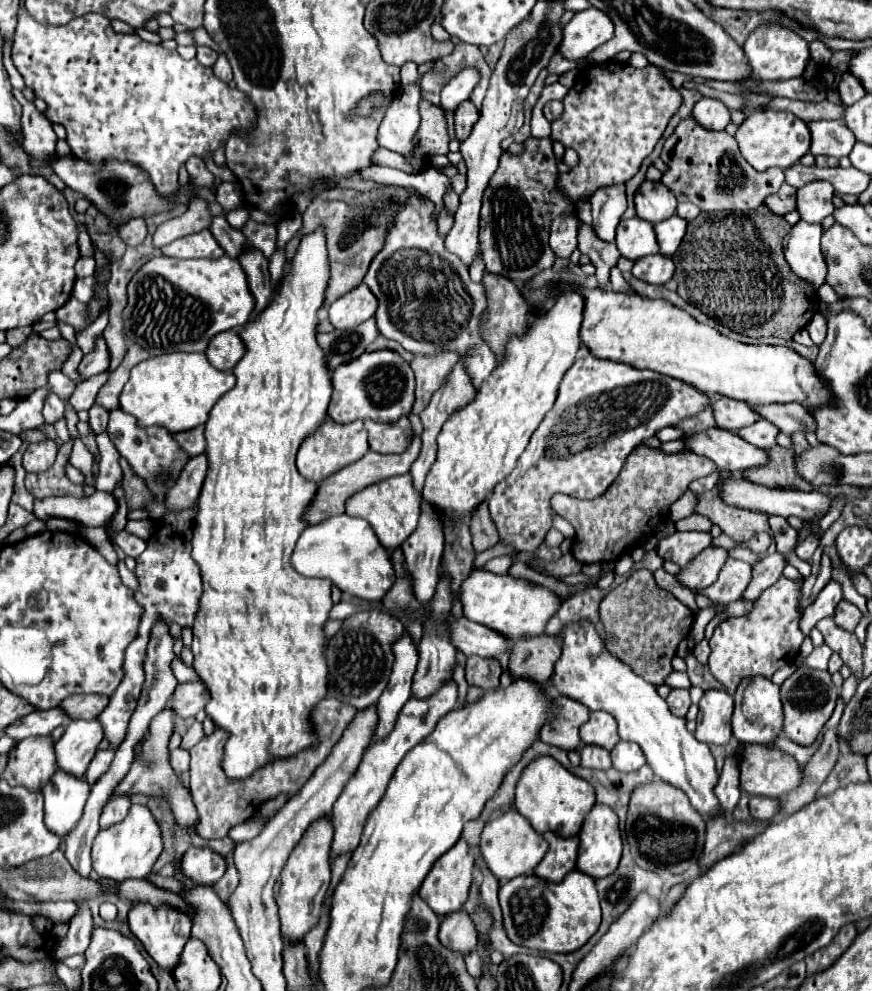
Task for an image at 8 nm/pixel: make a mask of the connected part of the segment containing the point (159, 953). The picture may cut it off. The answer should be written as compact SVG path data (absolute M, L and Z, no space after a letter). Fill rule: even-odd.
M136 902L132 906L132 910L128 912L128 924L132 934L144 944L146 952L158 962L160 968L172 968L178 964L178 958L182 954L184 944L190 940L190 926L192 920L186 912L168 906L168 904L160 904L160 906L152 906L148 902Z

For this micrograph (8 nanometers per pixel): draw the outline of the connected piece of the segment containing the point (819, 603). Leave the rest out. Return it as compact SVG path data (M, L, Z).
M828 582L824 586L824 590L816 596L816 600L804 608L804 614L800 618L800 630L804 636L810 636L810 630L816 626L818 620L832 616L836 604L842 600L842 592L840 592L840 584L838 582Z

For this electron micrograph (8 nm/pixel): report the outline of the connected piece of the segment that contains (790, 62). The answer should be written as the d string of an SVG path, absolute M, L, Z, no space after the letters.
M760 26L756 28L746 44L744 44L744 52L748 54L748 62L752 62L752 70L754 70L754 78L760 80L790 80L790 78L800 78L804 74L804 68L808 64L810 52L808 52L808 44L796 36L792 30L782 28L782 26Z

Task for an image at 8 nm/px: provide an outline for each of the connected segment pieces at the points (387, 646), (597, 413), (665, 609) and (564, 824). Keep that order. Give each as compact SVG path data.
M372 610L372 614L354 614L344 620L340 632L330 638L326 658L330 670L328 694L338 698L340 702L348 702L358 710L366 710L374 706L384 692L392 664L394 652L392 644L404 636L404 626L398 618L388 618L388 614L380 614L380 610Z
M580 348L576 362L566 372L560 384L556 404L532 434L524 454L520 456L516 470L492 492L488 504L492 520L496 522L500 534L500 542L514 546L518 552L536 550L544 540L546 532L552 528L552 518L556 516L556 512L550 506L550 498L554 494L560 492L580 500L592 500L604 494L608 486L616 480L616 474L620 474L628 454L644 438L654 436L664 426L694 416L704 406L708 406L708 402L710 400L702 392L680 380L656 374L652 370L636 370L632 366L622 366L622 362L598 360L586 348Z
M636 570L630 580L610 590L600 604L600 618L606 626L606 648L630 664L630 668L646 682L660 686L672 672L670 660L676 654L676 646L690 632L694 614L670 592L656 586L652 572Z
M540 756L532 760L524 770L516 786L516 800L514 800L518 812L528 818L528 822L540 832L554 832L558 836L576 836L584 824L584 818L596 804L596 792L594 786L588 784L582 778L576 778L560 762Z

